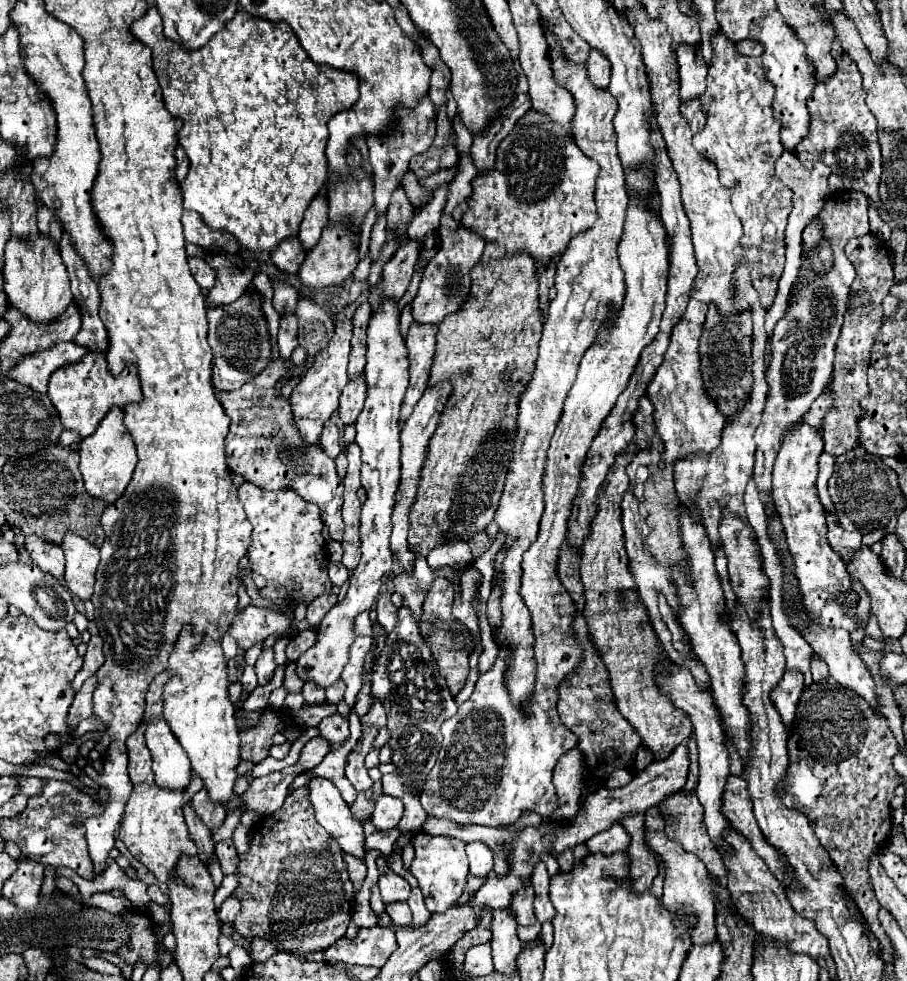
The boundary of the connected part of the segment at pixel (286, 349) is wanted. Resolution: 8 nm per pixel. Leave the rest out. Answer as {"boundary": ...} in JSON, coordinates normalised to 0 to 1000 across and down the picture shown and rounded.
{"boundary":[[[319,321],[314,325],[310,325],[310,333],[308,333],[308,360],[312,368],[321,366],[323,356],[327,356],[327,325],[325,321]]]}

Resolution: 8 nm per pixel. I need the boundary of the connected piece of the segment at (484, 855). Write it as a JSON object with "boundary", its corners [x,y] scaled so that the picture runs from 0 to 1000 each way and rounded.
{"boundary":[[[517,859],[515,872],[519,880],[519,892],[537,894],[544,888],[544,870],[533,859]]]}

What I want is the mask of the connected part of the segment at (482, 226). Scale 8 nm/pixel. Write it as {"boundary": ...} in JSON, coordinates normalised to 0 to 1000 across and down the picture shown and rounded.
{"boundary":[[[585,111],[550,146],[546,172],[528,176],[521,182],[521,199],[515,205],[517,213],[510,219],[508,229],[526,238],[535,246],[546,246],[555,250],[561,258],[581,258],[590,266],[592,276],[596,276],[601,274],[601,270],[616,264],[616,260],[625,256],[632,242],[647,235],[658,225],[658,213],[654,203],[658,178],[660,168],[638,154],[627,136],[621,129],[614,129],[601,117]]]}

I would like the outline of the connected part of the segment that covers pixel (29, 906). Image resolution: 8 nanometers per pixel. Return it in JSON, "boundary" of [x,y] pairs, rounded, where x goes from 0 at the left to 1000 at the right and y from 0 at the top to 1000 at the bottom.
{"boundary":[[[23,876],[19,888],[10,898],[3,900],[3,916],[19,920],[25,929],[36,929],[43,923],[43,906],[47,900],[47,882],[36,880],[34,876]]]}

